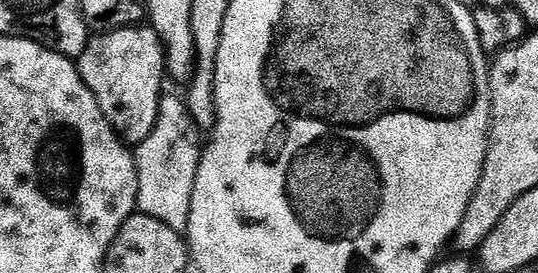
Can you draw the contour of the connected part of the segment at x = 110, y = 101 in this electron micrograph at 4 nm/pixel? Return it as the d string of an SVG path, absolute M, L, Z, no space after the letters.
M140 24L96 33L77 65L81 80L101 104L101 112L105 112L105 120L109 120L115 133L128 144L143 142L157 124L159 102L165 95L165 51L158 32Z

